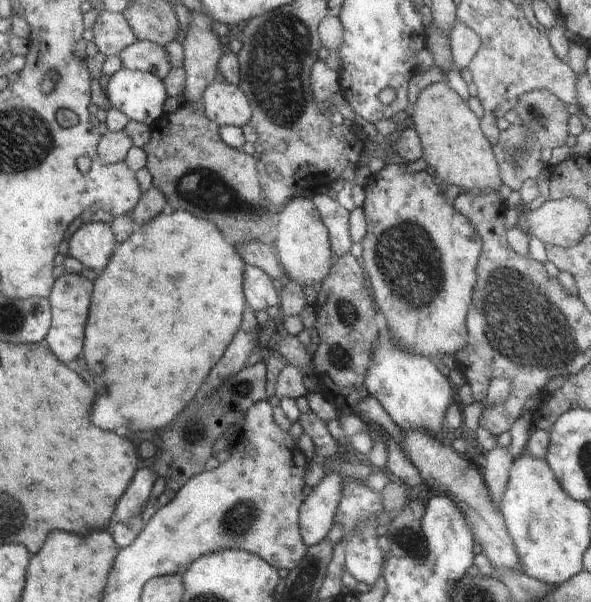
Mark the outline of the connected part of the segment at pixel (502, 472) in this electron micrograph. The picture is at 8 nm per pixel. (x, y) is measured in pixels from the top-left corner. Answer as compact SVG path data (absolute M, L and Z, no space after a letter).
M495 448L488 452L485 465L485 482L492 499L500 505L505 485L508 483L508 472L514 458L507 448Z

